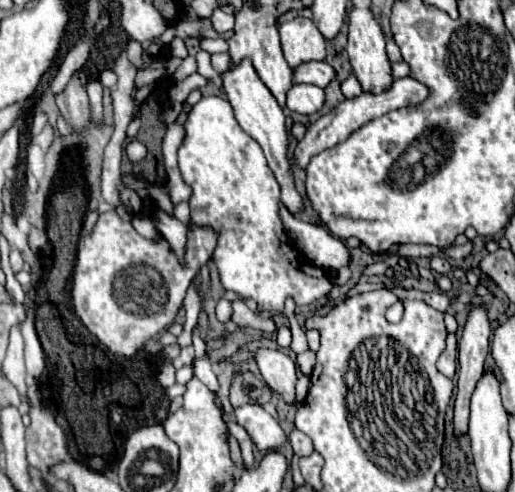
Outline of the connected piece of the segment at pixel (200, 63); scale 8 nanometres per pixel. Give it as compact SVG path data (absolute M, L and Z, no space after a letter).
M197 52L195 60L197 60L197 72L199 72L203 78L211 80L211 82L213 82L213 84L215 84L215 86L221 90L221 94L225 94L225 90L223 90L223 84L221 84L221 74L219 74L217 70L213 70L209 54L207 54L207 52Z

